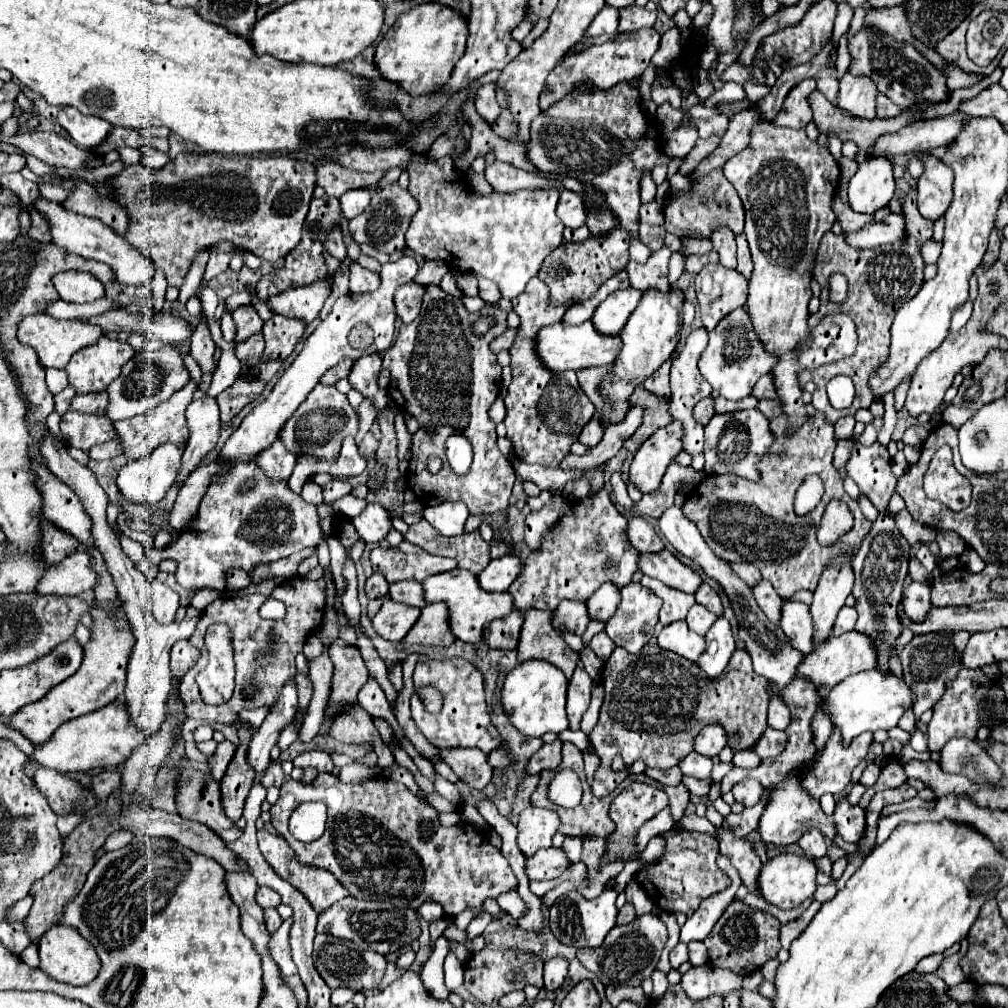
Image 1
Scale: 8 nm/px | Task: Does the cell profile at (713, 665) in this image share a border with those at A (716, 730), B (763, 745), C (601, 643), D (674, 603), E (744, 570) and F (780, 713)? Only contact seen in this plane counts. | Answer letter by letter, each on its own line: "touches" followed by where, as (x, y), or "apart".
A: apart
B: apart
C: apart
D: apart
E: apart
F: apart

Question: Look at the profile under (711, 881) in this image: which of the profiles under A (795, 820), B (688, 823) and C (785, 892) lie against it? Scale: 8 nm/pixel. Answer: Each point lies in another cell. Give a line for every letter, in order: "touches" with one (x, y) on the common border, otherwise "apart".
A: apart
B: touches (700, 833)
C: apart

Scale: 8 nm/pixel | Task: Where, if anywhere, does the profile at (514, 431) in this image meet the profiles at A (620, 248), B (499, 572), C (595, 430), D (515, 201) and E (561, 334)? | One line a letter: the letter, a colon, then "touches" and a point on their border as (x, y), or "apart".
A: touches (548, 293)
B: apart
C: touches (583, 427)
D: touches (525, 287)
E: touches (541, 358)

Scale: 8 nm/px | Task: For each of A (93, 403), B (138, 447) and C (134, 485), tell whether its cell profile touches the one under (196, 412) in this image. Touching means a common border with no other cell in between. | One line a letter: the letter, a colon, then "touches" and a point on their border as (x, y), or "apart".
A: apart
B: touches (186, 422)
C: touches (181, 464)

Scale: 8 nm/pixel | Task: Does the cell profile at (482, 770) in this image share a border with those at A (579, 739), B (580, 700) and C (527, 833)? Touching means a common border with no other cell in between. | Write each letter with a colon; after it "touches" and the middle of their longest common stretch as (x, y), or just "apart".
A: apart
B: apart
C: apart

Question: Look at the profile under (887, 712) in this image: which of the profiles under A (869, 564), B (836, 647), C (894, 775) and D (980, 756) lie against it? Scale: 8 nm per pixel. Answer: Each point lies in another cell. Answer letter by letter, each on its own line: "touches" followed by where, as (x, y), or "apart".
A: touches (881, 670)
B: touches (849, 676)
C: apart
D: apart

